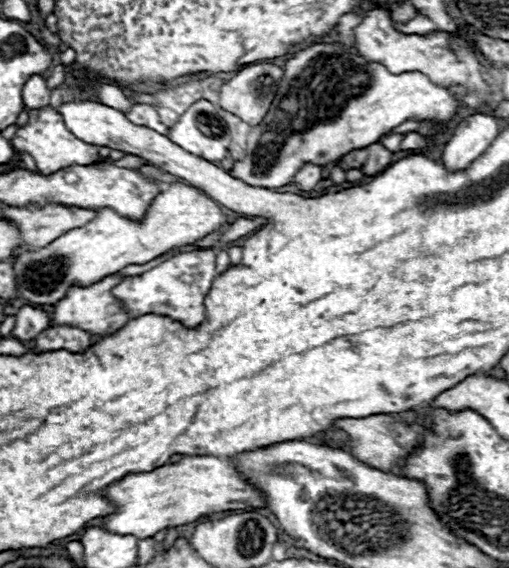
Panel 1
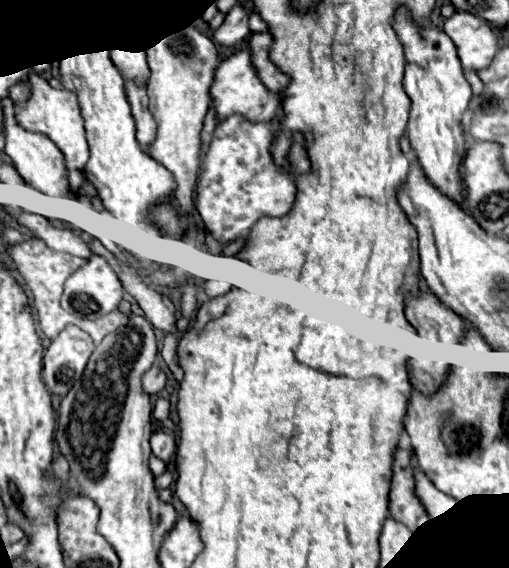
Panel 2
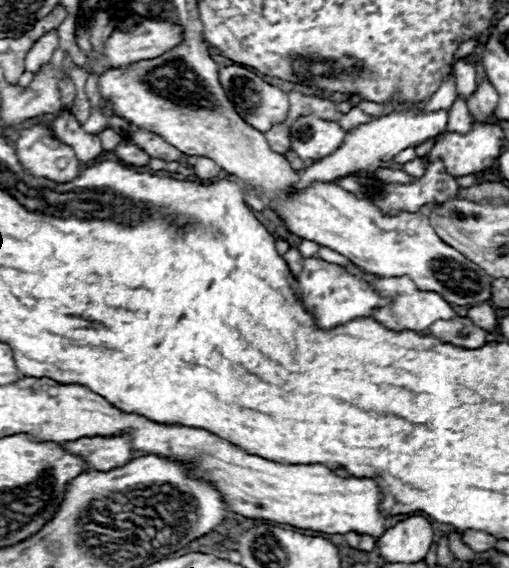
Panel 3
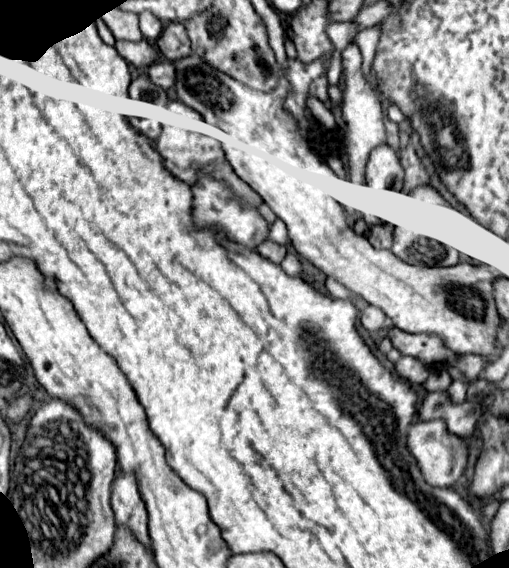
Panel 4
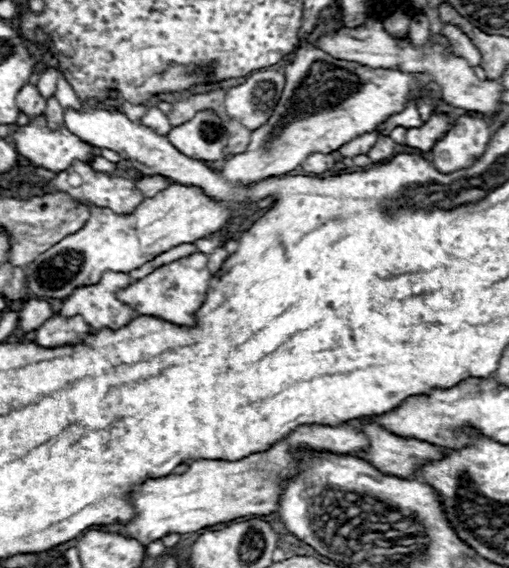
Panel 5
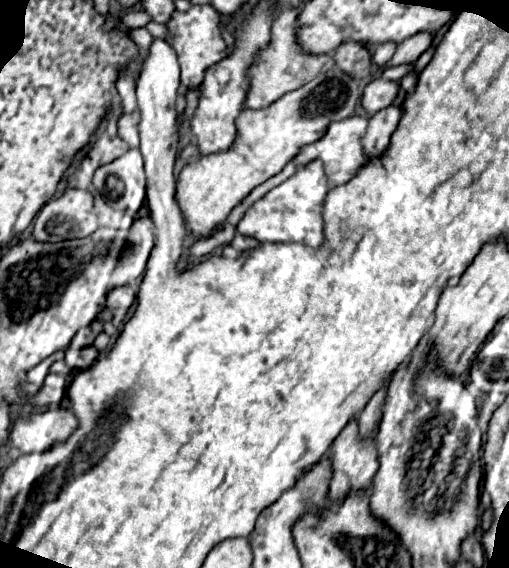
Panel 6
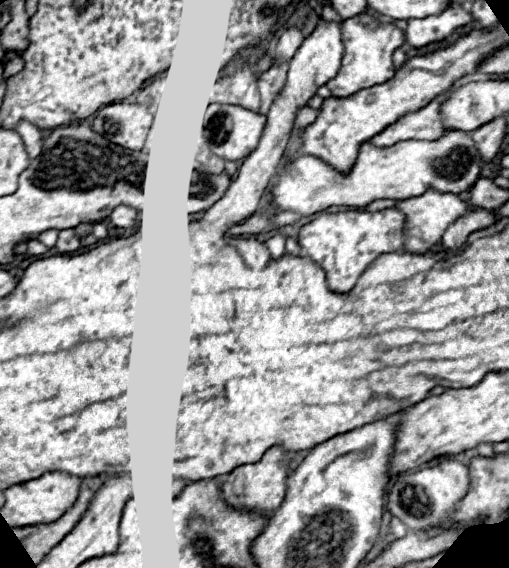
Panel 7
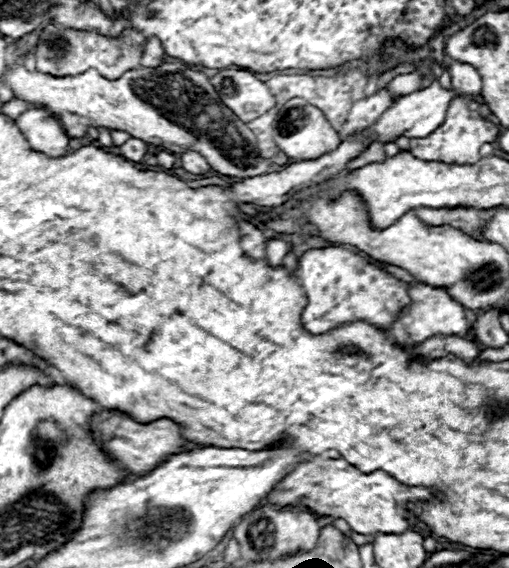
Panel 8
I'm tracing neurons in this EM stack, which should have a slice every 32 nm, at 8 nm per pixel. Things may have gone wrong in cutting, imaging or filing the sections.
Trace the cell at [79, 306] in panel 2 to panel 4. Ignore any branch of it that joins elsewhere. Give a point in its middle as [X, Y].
[385, 178]

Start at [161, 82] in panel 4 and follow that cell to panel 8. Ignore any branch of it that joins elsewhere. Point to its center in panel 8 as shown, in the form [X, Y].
[487, 327]

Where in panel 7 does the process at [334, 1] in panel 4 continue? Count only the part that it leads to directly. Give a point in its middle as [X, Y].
[349, 2]

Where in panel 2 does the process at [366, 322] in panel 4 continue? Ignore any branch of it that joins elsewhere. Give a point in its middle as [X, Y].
[153, 380]

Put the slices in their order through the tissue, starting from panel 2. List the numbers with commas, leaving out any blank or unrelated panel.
2, 8, 7, 1, 6, 5, 3, 4

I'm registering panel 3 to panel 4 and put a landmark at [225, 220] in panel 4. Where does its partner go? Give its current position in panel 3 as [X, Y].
[327, 295]

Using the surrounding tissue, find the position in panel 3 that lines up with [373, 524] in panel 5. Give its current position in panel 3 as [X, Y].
[132, 514]

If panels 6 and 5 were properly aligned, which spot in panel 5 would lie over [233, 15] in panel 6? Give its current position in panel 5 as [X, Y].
[14, 164]

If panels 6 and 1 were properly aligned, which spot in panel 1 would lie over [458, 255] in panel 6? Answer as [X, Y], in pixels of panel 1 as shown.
[147, 455]

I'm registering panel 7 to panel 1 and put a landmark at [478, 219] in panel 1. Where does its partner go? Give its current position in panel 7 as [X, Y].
[19, 347]

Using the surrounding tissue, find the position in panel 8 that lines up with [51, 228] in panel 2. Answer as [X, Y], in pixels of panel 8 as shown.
[375, 112]

